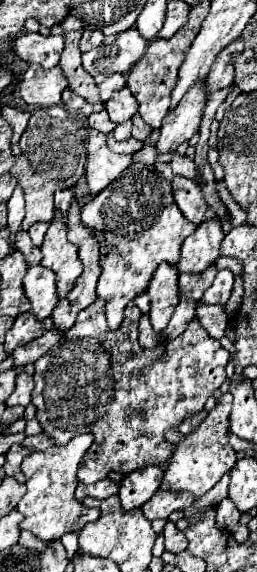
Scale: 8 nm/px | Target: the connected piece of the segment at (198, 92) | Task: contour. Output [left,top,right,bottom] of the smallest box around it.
[156,83,206,155]

